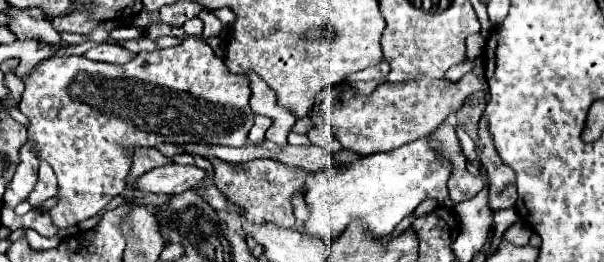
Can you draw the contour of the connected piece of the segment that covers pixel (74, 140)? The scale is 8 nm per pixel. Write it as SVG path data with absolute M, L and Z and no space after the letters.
M184 38L176 48L160 52L140 52L128 64L102 64L84 56L50 58L36 64L26 80L26 90L20 100L20 110L28 118L28 140L36 140L34 152L38 160L46 160L58 176L58 206L50 210L56 226L72 226L96 216L112 196L120 196L130 168L128 148L156 146L160 142L174 144L218 144L240 146L248 142L248 132L254 124L250 108L250 80L228 72L222 58L198 38Z

